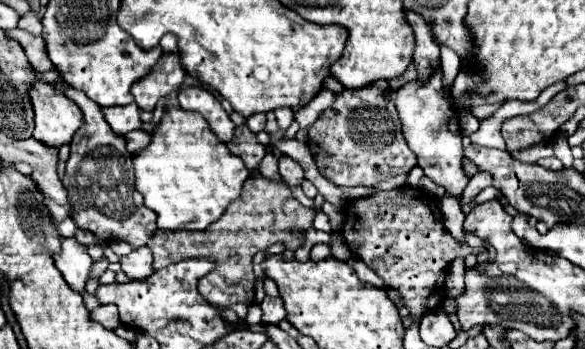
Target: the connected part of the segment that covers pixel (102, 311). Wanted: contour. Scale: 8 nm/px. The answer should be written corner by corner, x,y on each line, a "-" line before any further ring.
99,305
97,309
91,311
91,319
93,321
99,321
105,329
111,329
111,331
121,325
119,313
117,313
115,305

